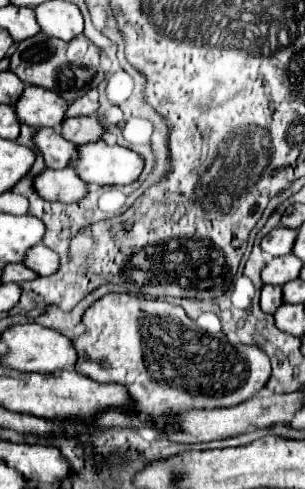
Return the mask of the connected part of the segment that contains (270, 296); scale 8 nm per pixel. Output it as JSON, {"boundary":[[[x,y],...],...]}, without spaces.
{"boundary":[[[265,284],[261,288],[261,298],[259,298],[259,304],[261,304],[261,310],[267,312],[267,314],[273,314],[275,308],[283,302],[283,294],[281,294],[281,288],[279,286],[269,286]]]}

